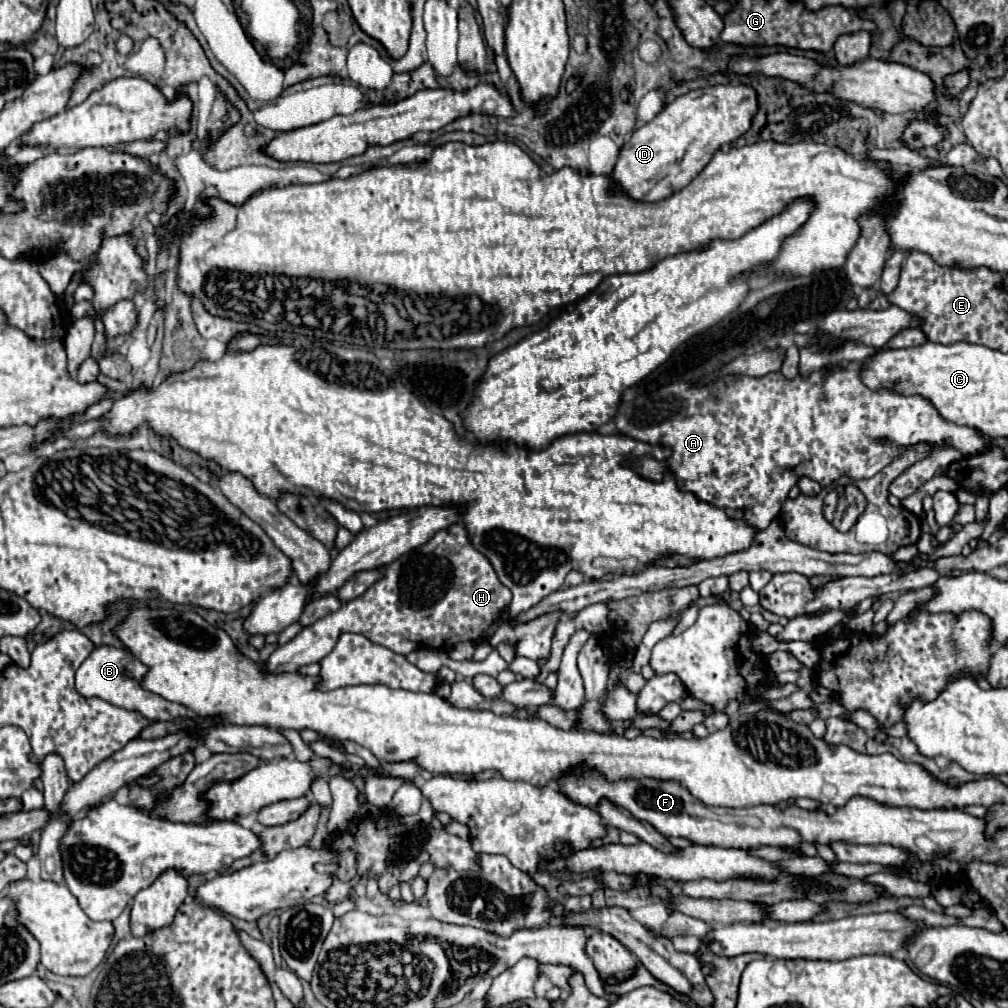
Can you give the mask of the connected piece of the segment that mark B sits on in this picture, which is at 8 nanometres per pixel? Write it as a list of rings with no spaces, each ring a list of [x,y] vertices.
[[[96,647],[92,655],[80,665],[76,671],[76,689],[84,697],[100,697],[116,707],[128,709],[128,711],[138,711],[150,721],[176,721],[180,717],[188,715],[188,709],[180,703],[170,703],[164,697],[150,693],[142,687],[142,679],[148,673],[148,667],[138,661],[134,655],[130,655],[126,649],[116,649],[116,647]]]

